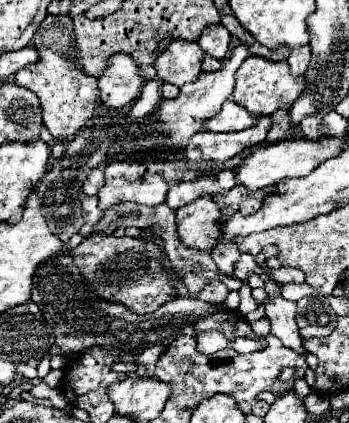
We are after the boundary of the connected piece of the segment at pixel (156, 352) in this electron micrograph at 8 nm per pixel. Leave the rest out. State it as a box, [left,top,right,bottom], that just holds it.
[137,344,166,378]

